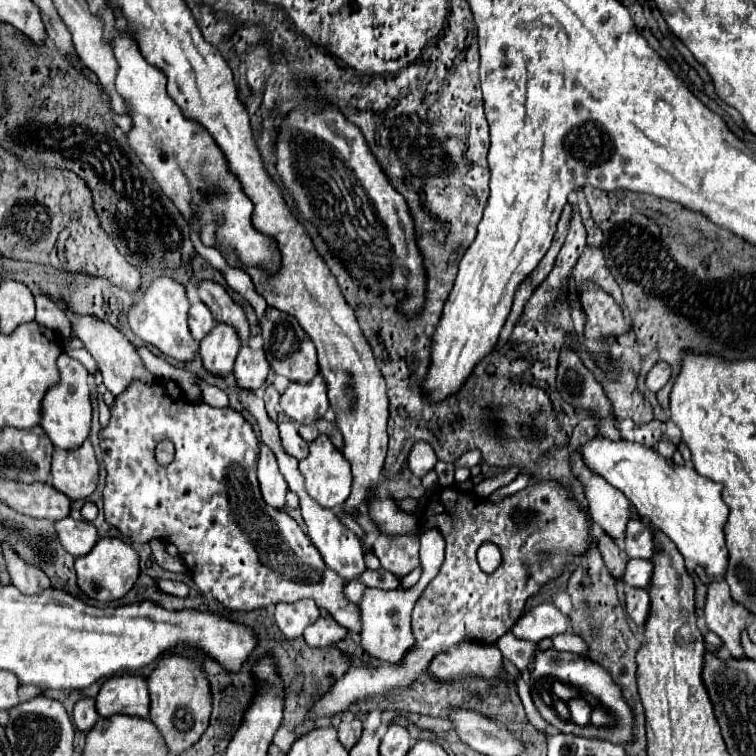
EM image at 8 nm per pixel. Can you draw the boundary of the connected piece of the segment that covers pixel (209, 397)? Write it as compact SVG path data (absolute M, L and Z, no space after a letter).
M202 380L200 382L200 388L202 390L202 398L205 403L212 407L223 408L229 405L229 399L227 394L220 389L221 391L210 391L209 387L216 386L210 385Z

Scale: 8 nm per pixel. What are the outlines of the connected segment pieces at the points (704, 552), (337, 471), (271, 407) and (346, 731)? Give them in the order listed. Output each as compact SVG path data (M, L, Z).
M596 436L582 446L582 456L590 470L622 490L636 506L638 514L660 528L688 562L704 568L710 578L726 576L728 550L724 542L724 526L728 522L728 506L720 498L720 484L696 474L694 468L678 466L672 460L658 456L652 448L638 442L614 442Z
M320 434L310 444L310 454L304 460L300 460L300 474L304 476L304 484L306 484L308 494L324 508L338 508L350 496L350 484L352 484L350 462L344 458L344 454L324 434Z
M266 384L266 386L262 388L262 398L264 398L264 402L266 402L266 410L268 410L270 418L276 420L278 410L280 410L280 408L278 408L278 398L280 398L280 394L278 394L276 386L274 386L274 384Z
M358 718L342 720L338 724L338 738L346 746L346 750L350 750L358 742L360 736L362 736L362 722Z

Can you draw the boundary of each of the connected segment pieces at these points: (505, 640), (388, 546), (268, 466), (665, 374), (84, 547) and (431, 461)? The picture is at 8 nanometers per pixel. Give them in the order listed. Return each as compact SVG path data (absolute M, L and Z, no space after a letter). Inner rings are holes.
M506 632L498 642L496 646L500 648L500 652L504 654L504 658L512 660L516 664L518 670L526 670L526 666L530 664L530 658L532 654L536 652L534 644L532 642L524 642L524 640L518 640L512 632Z
M420 532L416 536L404 536L404 538L380 536L374 542L374 554L380 558L382 568L396 576L406 576L410 570L420 566L418 536Z
M260 444L260 458L258 458L258 480L264 500L274 508L284 508L288 484L280 476L280 468L276 456L268 446Z
M666 362L654 364L652 370L650 370L648 376L646 376L646 386L648 386L648 390L658 392L658 390L670 380L670 374L672 374L672 370L670 370L670 366L668 366Z
M64 518L54 522L54 528L58 532L58 538L72 556L84 556L92 550L92 546L98 540L98 532L90 522L78 522L74 518Z
M416 442L416 444L412 446L410 454L408 454L408 470L410 470L414 476L422 478L426 472L430 472L430 470L434 468L436 460L438 460L438 458L436 458L436 454L434 454L434 450L432 450L430 444L426 444L426 442Z

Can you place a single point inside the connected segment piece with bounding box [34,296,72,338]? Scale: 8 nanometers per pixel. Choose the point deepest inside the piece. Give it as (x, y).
(47, 313)

